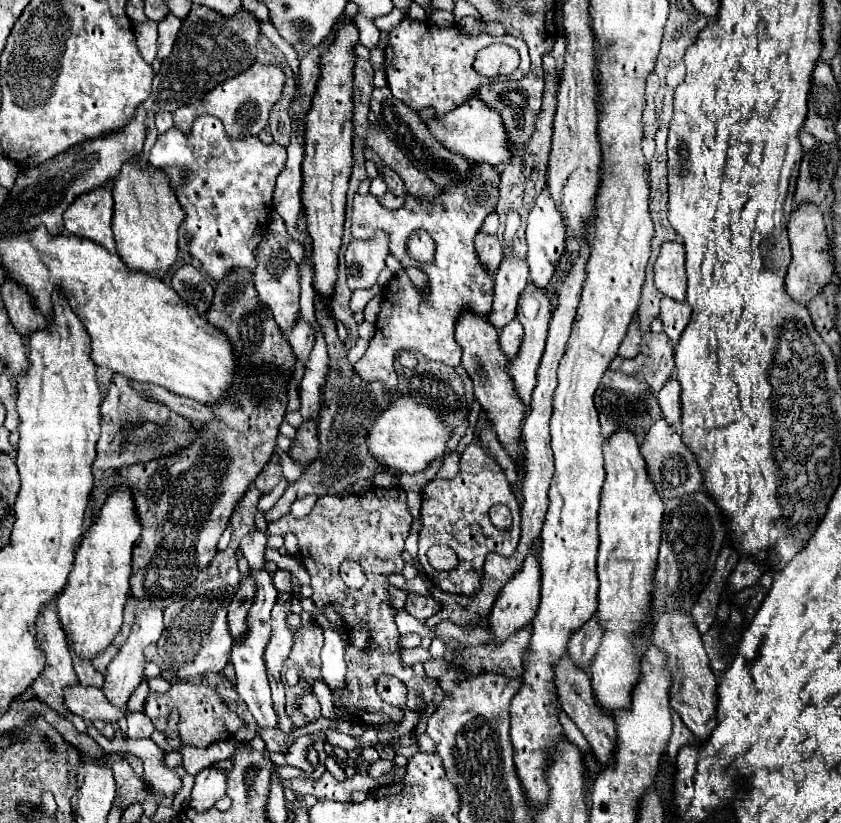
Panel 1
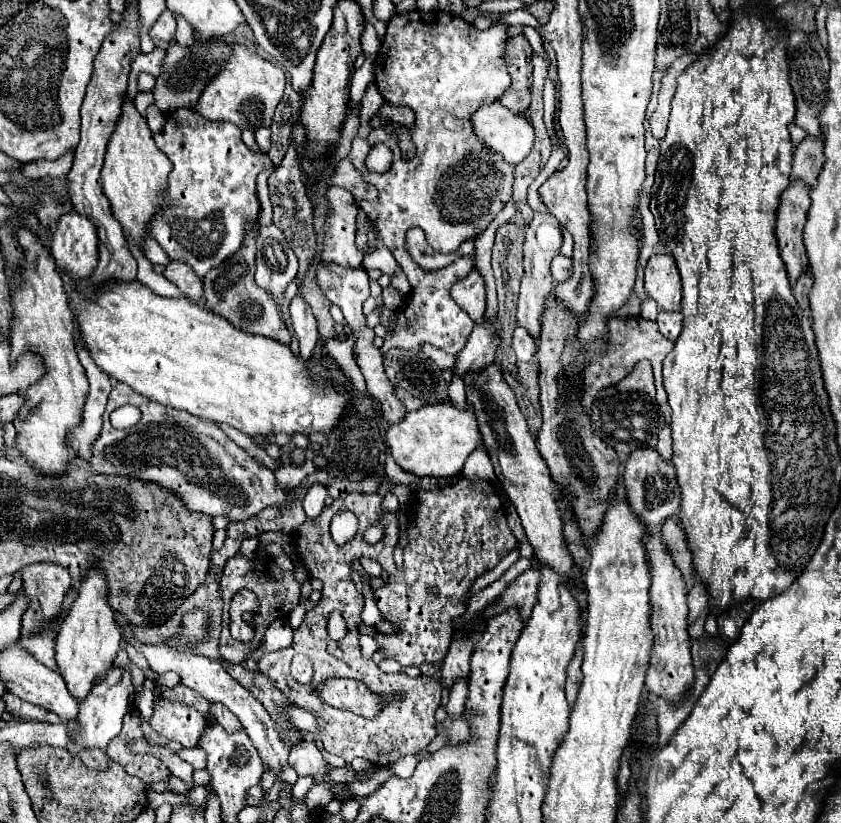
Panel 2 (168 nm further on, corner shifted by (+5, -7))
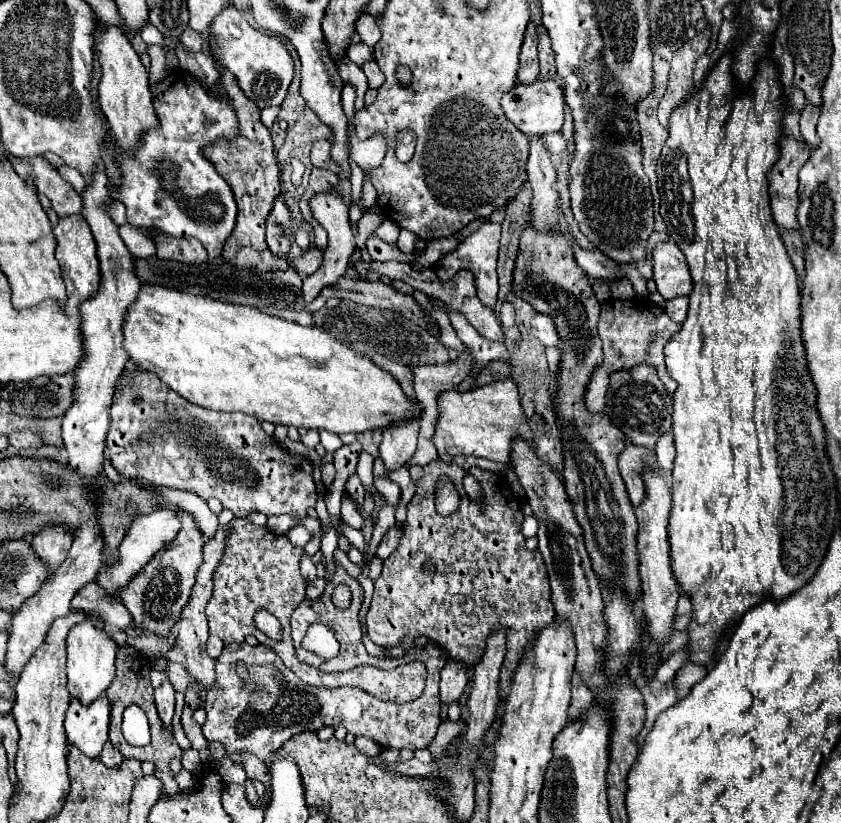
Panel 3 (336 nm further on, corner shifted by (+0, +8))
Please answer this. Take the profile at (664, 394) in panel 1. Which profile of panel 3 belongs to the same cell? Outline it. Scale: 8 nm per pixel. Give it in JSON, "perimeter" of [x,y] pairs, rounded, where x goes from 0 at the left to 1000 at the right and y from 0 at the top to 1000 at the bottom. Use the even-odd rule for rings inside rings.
{"perimeter":[[[790,527],[782,539],[780,539],[780,561],[782,566],[790,571],[790,576],[799,574],[799,564],[801,564],[801,532],[799,527]]]}

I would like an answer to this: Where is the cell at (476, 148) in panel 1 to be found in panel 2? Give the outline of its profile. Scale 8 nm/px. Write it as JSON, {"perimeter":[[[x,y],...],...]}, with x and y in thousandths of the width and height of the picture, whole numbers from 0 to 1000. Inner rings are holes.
{"perimeter":[[[593,123],[570,130],[570,135],[560,140],[560,157],[579,181],[596,186],[608,200],[627,191],[636,169],[629,145],[624,140],[610,140]]]}

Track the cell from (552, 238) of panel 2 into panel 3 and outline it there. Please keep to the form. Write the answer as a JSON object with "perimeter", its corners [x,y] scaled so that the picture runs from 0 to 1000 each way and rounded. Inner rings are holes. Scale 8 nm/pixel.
{"perimeter":[[[642,165],[630,168],[630,190],[625,197],[625,209],[628,209],[628,221],[633,224],[635,241],[633,241],[633,260],[635,260],[635,272],[637,277],[663,277],[666,275],[666,253],[663,253],[663,231],[659,226],[661,221],[661,207],[659,199],[654,197],[654,185],[647,180]]]}

